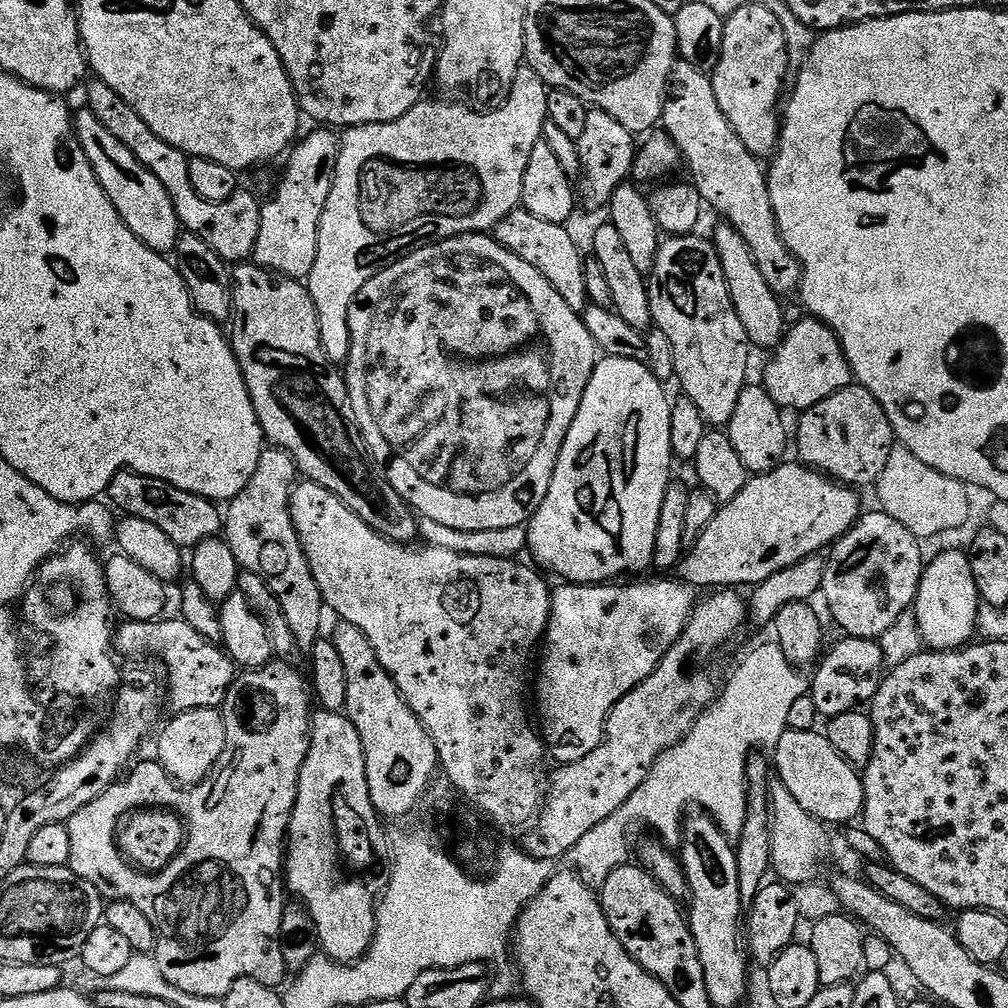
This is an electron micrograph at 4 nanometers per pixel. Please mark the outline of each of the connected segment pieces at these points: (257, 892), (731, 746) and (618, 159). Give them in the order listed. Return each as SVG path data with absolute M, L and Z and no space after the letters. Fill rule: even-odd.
M273 662L264 668L253 668L244 670L233 680L228 688L228 693L222 705L222 715L226 726L226 746L222 750L222 758L214 766L214 770L200 784L191 786L181 786L166 774L166 770L155 759L144 760L131 765L130 771L123 778L110 785L104 793L98 794L90 806L82 806L78 814L74 814L67 822L68 833L70 834L70 858L67 867L71 868L78 878L86 878L90 886L98 890L98 894L103 896L105 901L128 900L146 918L150 918L150 926L154 926L156 931L156 951L154 953L158 962L158 970L162 970L162 978L166 982L171 982L173 986L178 986L178 990L186 990L186 994L198 994L198 998L221 999L228 995L230 986L247 976L262 982L268 988L279 989L284 976L289 975L286 962L282 958L282 946L280 945L280 931L282 930L282 914L286 907L286 837L288 835L288 823L294 810L294 802L298 794L298 778L302 766L306 762L308 753L308 737L310 735L310 688L298 673L292 669L293 665L288 662ZM139 809L169 809L183 820L186 835L184 837L184 847L174 859L160 872L151 874L137 870L125 859L117 844L117 829L122 821L129 814Z
M771 643L760 644L753 652L744 656L744 661L732 672L728 685L723 685L722 691L712 701L711 705L700 713L700 717L692 723L692 728L685 734L673 748L666 750L654 762L646 782L630 794L630 798L606 822L598 822L590 834L578 842L570 853L575 871L579 872L589 884L599 886L616 868L625 867L628 860L628 831L635 824L649 824L655 835L663 843L676 846L682 840L682 825L689 811L688 804L697 804L697 809L703 810L715 820L716 825L728 835L729 840L735 842L742 834L742 826L746 822L746 810L748 809L748 761L755 748L775 749L780 735L786 731L785 725L790 718L790 706L798 698L809 695L810 680L803 676L801 669L788 661L786 654L778 646Z
M592 108L586 114L586 130L582 130L582 138L576 141L576 149L580 155L580 175L578 177L578 200L581 205L588 208L607 209L612 201L614 190L620 184L625 183L632 176L632 164L636 160L636 150L638 147L637 137L622 122L610 118L601 108Z

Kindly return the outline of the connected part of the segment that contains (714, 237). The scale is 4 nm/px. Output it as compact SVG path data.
M727 222L710 233L710 239L718 254L718 262L722 262L722 274L726 274L726 286L730 290L730 302L734 302L734 310L738 310L738 318L742 318L742 326L746 326L746 334L753 345L760 348L775 349L786 333L784 326L784 308L781 297L777 296L766 278L762 278L762 270L758 270L758 262L754 262L754 254L750 254L750 246L746 246L746 238L734 230Z

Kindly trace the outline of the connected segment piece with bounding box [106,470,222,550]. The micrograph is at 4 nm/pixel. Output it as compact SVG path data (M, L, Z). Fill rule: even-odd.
M127 470L119 472L110 482L106 496L117 513L154 522L154 526L158 526L158 530L162 530L162 534L181 550L197 548L204 540L219 537L222 532L222 512L216 509L219 507L213 501L178 490L178 486L170 486L170 482L158 478Z

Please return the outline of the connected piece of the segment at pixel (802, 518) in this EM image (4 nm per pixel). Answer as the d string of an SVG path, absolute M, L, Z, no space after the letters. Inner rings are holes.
M781 462L768 472L753 475L746 486L742 486L742 494L738 494L738 498L717 507L710 526L702 530L702 534L687 549L678 565L678 576L683 583L696 590L720 590L725 586L740 586L736 584L755 586L778 574L778 570L786 570L786 566L802 562L802 558L831 549L836 541L841 540L853 528L862 515L860 496L856 493L859 491L825 476L815 468L809 468L806 464L788 463Z

